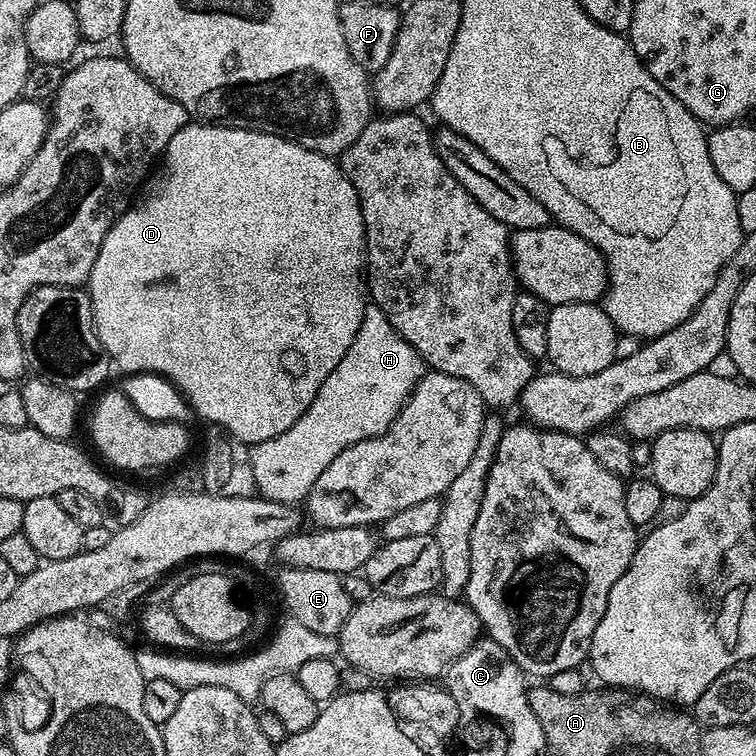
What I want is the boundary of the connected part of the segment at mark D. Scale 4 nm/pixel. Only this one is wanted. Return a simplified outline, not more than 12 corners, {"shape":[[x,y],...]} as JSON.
{"shape":[[189,122],[94,258],[109,361],[251,446],[366,307],[333,157]]}

